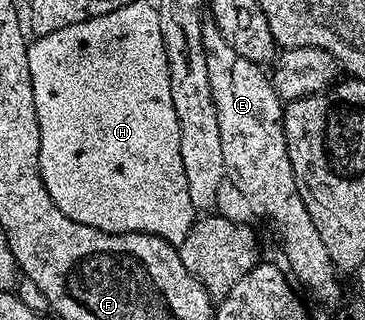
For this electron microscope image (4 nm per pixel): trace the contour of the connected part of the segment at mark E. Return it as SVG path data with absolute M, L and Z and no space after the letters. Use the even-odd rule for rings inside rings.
M215 25L204 26L204 49L208 57L208 79L212 81L212 97L214 108L218 114L220 125L220 149L224 152L224 165L229 182L238 186L238 191L259 211L270 218L270 223L278 227L278 235L282 238L282 247L286 250L286 259L290 262L289 270L294 270L293 278L299 284L310 287L316 298L324 303L338 303L342 299L342 287L338 284L339 272L334 266L332 257L328 257L328 248L320 237L320 229L316 229L316 221L312 221L312 213L308 213L308 205L300 197L300 189L296 185L296 177L292 171L292 161L288 157L286 144L286 124L282 119L284 100L278 95L271 76L266 75L259 64L248 61L222 35L222 30Z

